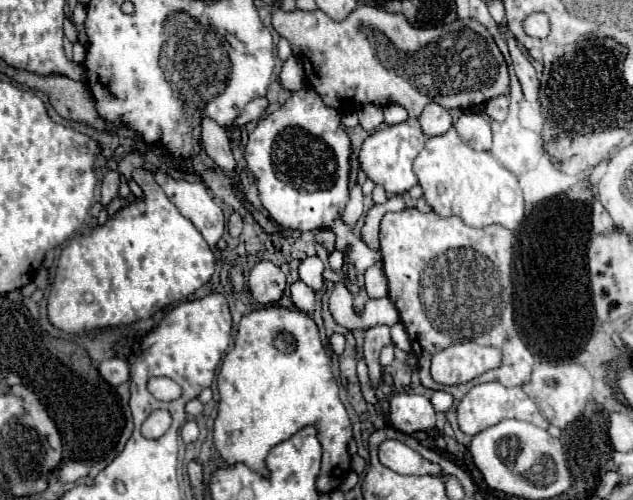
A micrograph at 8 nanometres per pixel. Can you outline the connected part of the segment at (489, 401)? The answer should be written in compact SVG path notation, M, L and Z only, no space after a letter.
M483 383L483 385L475 385L459 403L457 407L457 421L459 421L459 429L467 435L475 435L481 429L487 429L489 425L495 425L497 421L505 419L505 417L517 417L523 421L529 421L537 427L547 427L547 419L539 413L537 405L525 395L525 391L521 387L503 387L501 383Z

